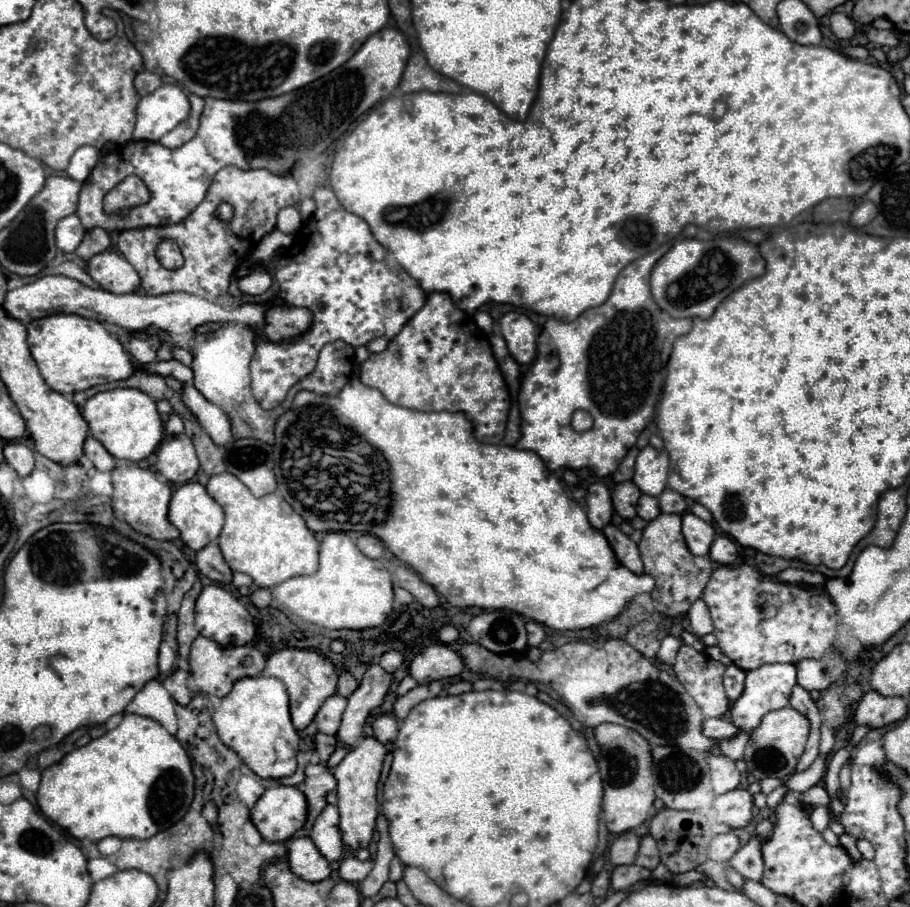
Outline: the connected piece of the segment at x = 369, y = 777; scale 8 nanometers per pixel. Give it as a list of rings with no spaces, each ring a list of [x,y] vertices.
[[[364,738],[356,748],[352,748],[346,758],[334,768],[334,778],[338,780],[336,794],[338,794],[338,810],[340,810],[340,834],[346,846],[352,850],[368,848],[376,818],[378,818],[378,780],[382,762],[386,758],[386,748],[376,738]]]

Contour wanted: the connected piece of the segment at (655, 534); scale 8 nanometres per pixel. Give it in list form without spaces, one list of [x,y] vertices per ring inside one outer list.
[[[660,514],[656,520],[650,520],[638,546],[644,562],[644,572],[656,580],[656,588],[652,592],[654,608],[666,616],[686,614],[690,606],[702,596],[702,590],[712,576],[712,560],[708,556],[692,556],[692,552],[688,552],[682,536],[682,516]]]

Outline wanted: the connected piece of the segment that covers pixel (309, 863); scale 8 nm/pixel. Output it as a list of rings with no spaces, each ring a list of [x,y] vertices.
[[[308,836],[290,838],[284,846],[288,850],[288,864],[296,876],[308,882],[320,882],[330,876],[328,860],[324,860]]]

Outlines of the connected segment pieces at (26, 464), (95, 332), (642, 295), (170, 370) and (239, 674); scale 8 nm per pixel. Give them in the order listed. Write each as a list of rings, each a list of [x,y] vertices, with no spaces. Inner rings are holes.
[[[8,442],[4,446],[4,460],[6,464],[10,464],[18,476],[28,476],[34,470],[34,456],[32,450],[24,444],[16,444],[16,442]]]
[[[52,314],[32,320],[28,324],[28,346],[42,378],[60,394],[74,394],[96,384],[124,380],[134,370],[122,344],[98,320],[76,314]]]
[[[664,244],[628,264],[604,304],[586,310],[574,322],[548,318],[540,330],[536,360],[520,380],[522,436],[516,446],[536,452],[552,472],[560,468],[592,468],[600,478],[612,474],[650,422],[660,388],[666,382],[662,360],[668,374],[676,338],[692,328],[690,318],[676,320],[652,300],[650,270],[666,250],[668,246]],[[574,410],[592,414],[594,424],[590,430],[572,430],[570,418]]]
[[[168,360],[168,362],[152,362],[148,366],[144,366],[146,370],[154,372],[154,374],[162,374],[162,376],[174,376],[176,380],[184,382],[184,384],[190,384],[192,382],[192,368],[184,366],[182,362],[178,360]]]
[[[198,636],[192,642],[192,652],[190,652],[190,678],[188,684],[190,688],[202,690],[206,694],[212,696],[226,696],[234,682],[246,676],[260,676],[264,670],[266,658],[256,650],[254,644],[246,644],[246,646],[232,646],[232,648],[224,648],[220,644],[216,644],[214,640],[208,640],[204,636]]]

